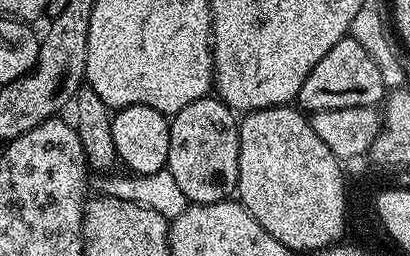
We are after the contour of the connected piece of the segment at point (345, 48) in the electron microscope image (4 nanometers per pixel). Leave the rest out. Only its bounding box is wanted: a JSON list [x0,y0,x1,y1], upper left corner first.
[298,36,386,112]

